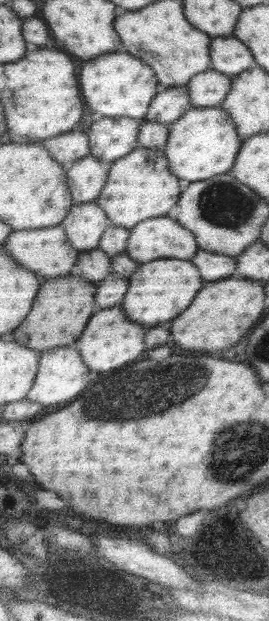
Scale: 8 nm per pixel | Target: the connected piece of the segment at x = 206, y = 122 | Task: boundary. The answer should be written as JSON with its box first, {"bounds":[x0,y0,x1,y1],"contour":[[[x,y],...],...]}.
{"bounds":[163,107,243,182],"contour":[[[192,107],[169,127],[167,144],[163,151],[168,160],[169,172],[179,178],[179,181],[200,182],[231,171],[243,140],[227,111],[221,107]]]}

